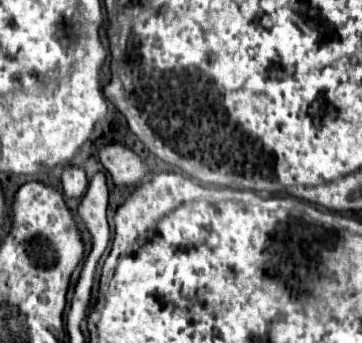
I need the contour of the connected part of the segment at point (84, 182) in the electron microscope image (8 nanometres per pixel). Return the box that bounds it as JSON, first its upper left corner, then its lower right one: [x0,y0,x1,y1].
[62,166,88,198]

